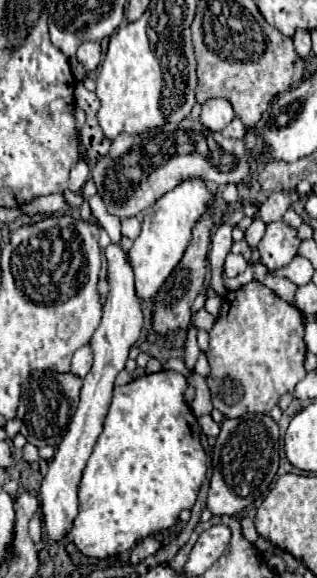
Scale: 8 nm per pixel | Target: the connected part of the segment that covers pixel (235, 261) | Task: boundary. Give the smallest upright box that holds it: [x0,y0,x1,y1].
[224,253,248,277]

